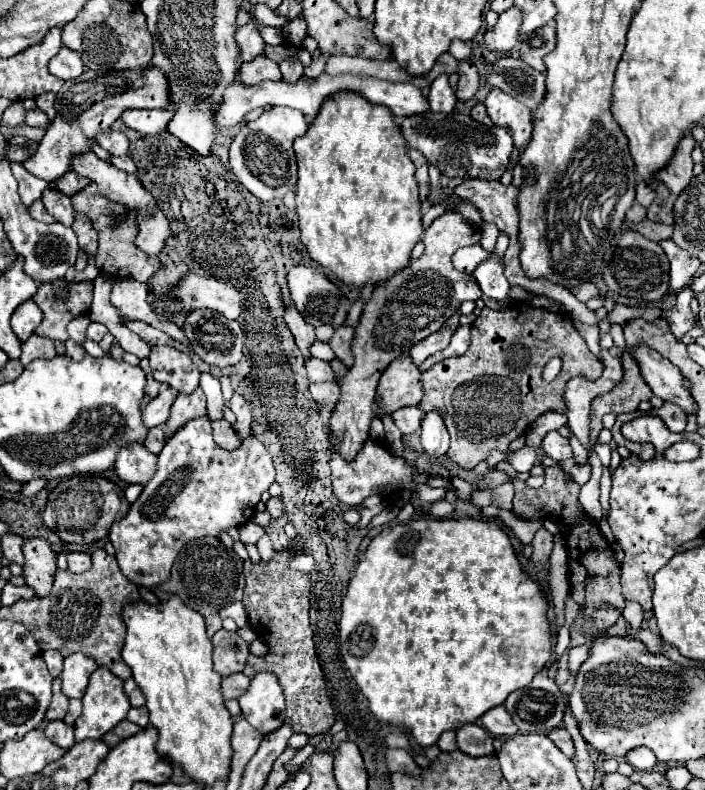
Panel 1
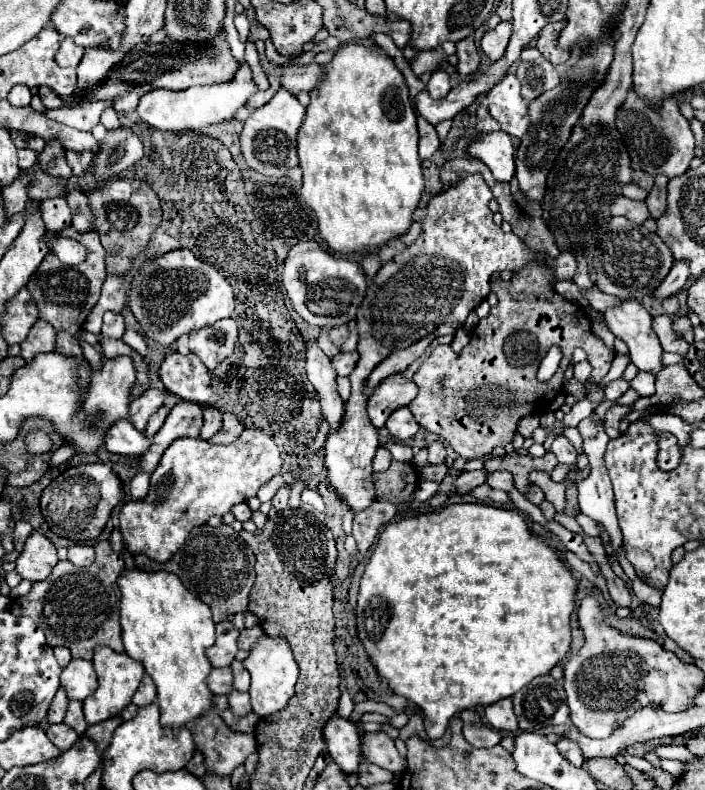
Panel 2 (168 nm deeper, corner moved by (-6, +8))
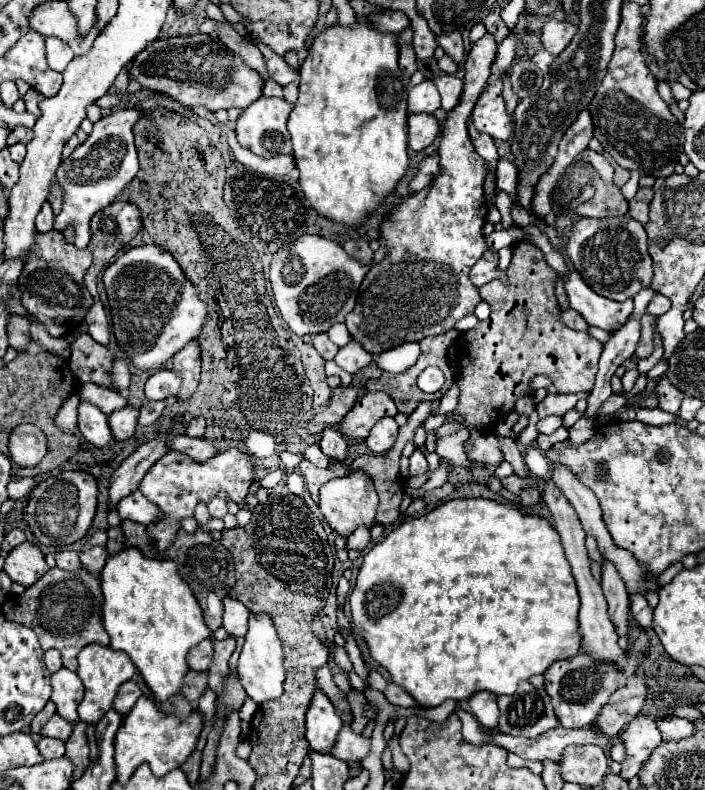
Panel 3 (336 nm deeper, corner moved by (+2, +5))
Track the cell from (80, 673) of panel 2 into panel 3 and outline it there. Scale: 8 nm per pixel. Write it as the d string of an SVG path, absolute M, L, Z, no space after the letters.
M60 668L52 674L52 702L56 704L56 712L70 720L78 722L76 708L84 698L84 684L76 672L68 668Z

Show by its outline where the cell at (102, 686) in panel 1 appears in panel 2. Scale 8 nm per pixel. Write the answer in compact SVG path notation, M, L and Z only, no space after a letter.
M110 647L94 649L92 663L94 663L96 675L98 675L98 689L90 697L84 699L84 715L86 715L88 725L100 723L100 721L110 719L110 717L116 717L130 703L130 697L136 693L136 689L140 685L140 679L144 675L144 669L142 669L140 661L134 661L126 653L116 653Z

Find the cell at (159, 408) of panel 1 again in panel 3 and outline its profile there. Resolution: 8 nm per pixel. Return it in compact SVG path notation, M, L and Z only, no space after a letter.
M126 404L122 410L116 410L108 416L110 420L110 428L114 432L116 440L128 440L136 434L136 424L140 418L140 410Z

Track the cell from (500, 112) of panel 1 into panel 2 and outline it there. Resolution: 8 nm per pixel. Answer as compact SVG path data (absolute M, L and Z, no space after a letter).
M508 75L488 93L488 111L508 135L518 139L526 135L530 127L530 117L528 105L520 97L520 81L516 79L516 75Z

